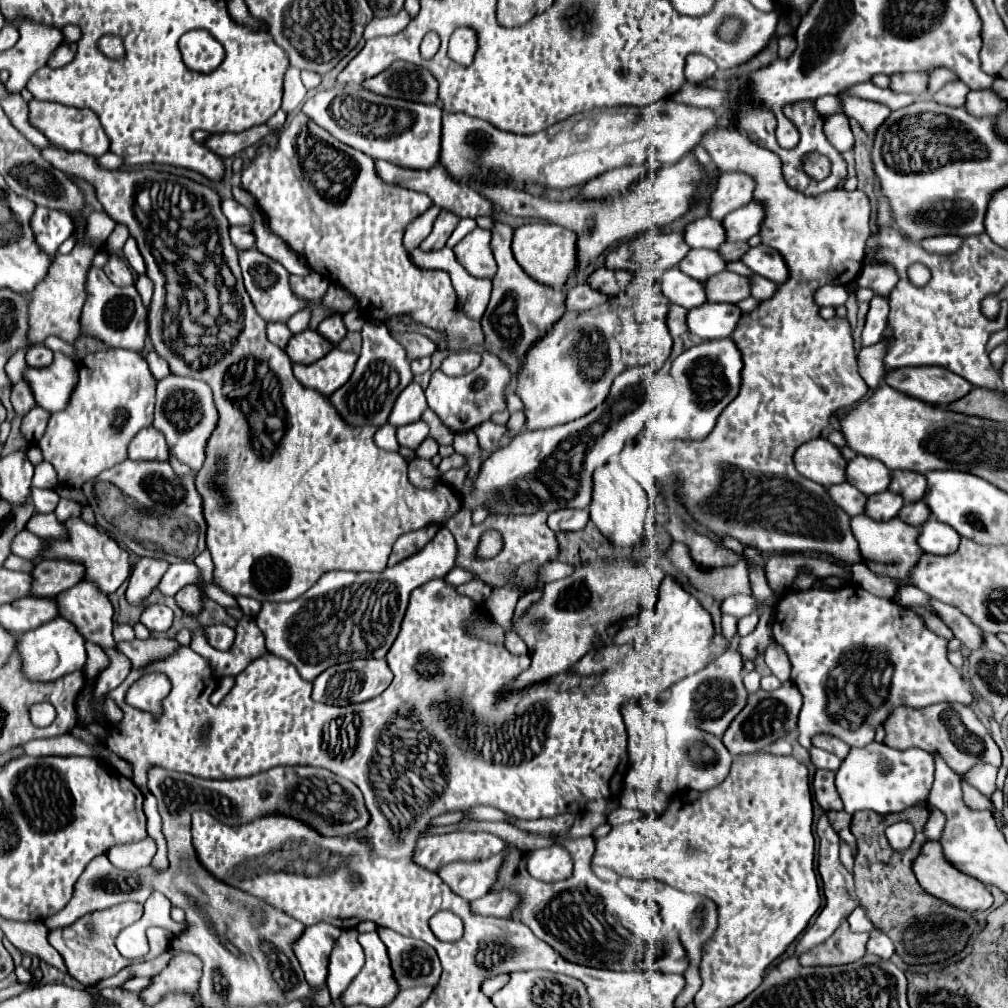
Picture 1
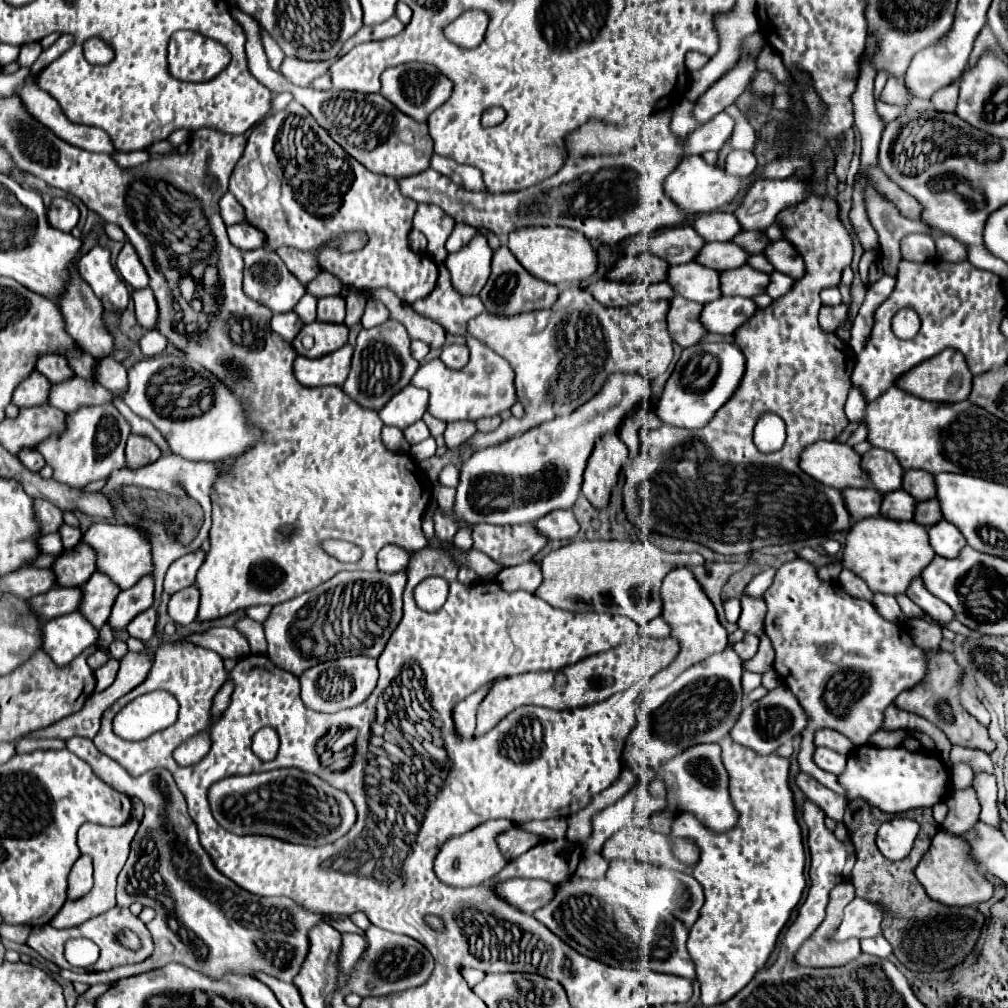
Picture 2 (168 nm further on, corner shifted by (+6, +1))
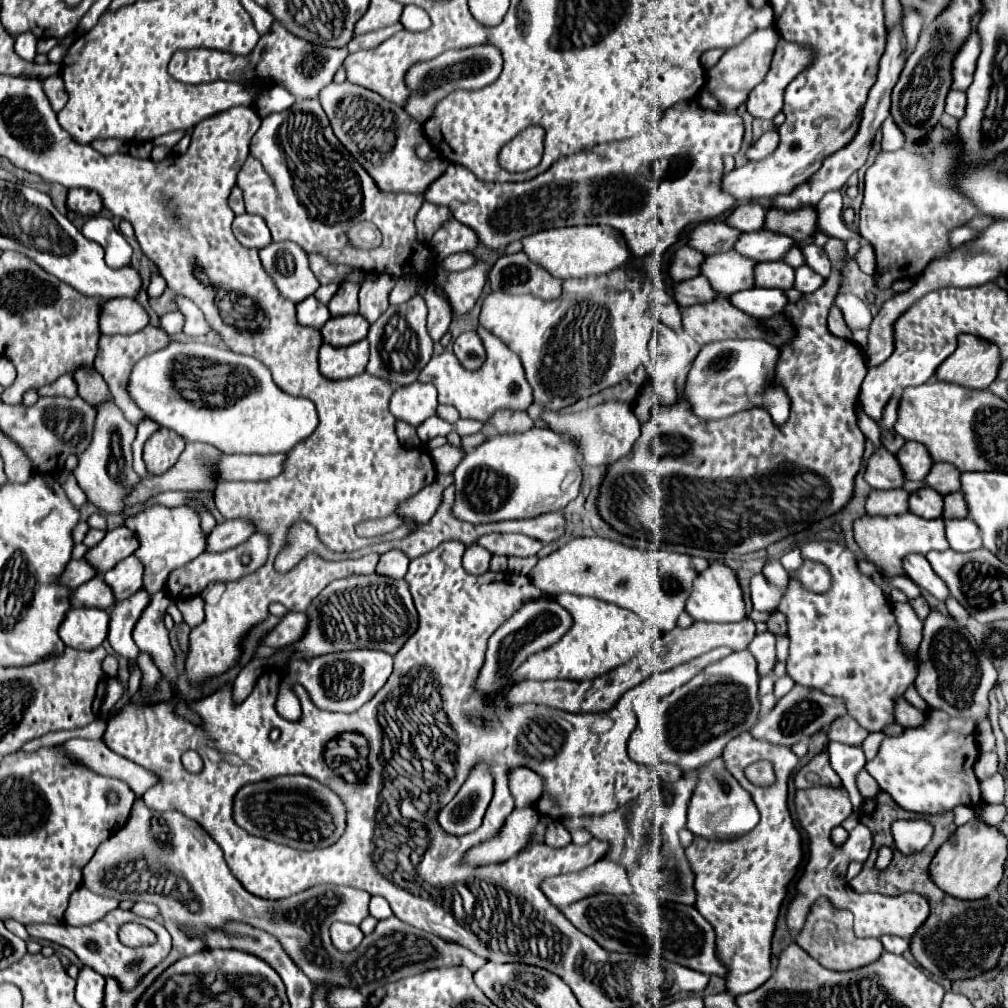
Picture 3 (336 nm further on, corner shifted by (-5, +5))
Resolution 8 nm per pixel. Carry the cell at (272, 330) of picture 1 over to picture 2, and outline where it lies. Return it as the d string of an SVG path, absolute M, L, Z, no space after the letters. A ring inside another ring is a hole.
M294 311L274 315L270 325L272 325L272 331L280 333L286 341L292 341L292 339L296 337L296 333L304 327L304 323L300 321L300 317L296 317L296 313L294 313Z

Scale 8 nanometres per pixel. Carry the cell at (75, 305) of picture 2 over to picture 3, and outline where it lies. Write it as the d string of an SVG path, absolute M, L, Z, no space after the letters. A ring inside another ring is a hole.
M109 299L101 305L99 327L103 335L131 335L149 323L145 309L135 299Z

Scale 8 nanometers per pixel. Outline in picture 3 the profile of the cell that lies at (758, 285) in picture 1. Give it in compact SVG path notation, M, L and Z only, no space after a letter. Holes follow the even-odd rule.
M807 265L795 269L795 289L801 293L813 293L823 285L823 277L819 277L815 271L811 271Z

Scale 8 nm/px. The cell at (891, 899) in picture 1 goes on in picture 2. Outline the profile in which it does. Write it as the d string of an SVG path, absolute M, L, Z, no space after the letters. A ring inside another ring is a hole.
M864 799L850 801L844 815L844 825L848 835L856 847L856 865L852 869L852 885L856 895L868 901L882 903L886 909L882 935L894 947L894 955L898 961L908 967L910 971L918 973L932 973L932 971L946 971L960 965L968 953L974 949L980 929L984 927L984 915L974 907L946 907L930 899L924 887L916 881L916 893L912 893L914 869L922 855L928 851L932 837L938 833L938 823L932 817L932 809L914 809L906 813L908 817L920 823L920 833L914 843L914 851L904 861L890 861L876 849L876 831L878 825L890 819L888 813L874 809Z

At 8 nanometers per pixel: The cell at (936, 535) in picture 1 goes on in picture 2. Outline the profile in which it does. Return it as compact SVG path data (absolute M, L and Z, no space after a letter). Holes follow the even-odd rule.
M940 521L932 525L928 533L930 533L930 545L936 551L936 555L942 555L948 559L956 557L956 553L960 553L960 549L966 545L960 529L956 529L956 525L948 521Z

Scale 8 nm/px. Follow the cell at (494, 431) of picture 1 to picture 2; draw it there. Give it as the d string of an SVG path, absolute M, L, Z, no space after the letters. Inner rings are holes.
M500 416L484 417L484 419L476 421L476 427L478 427L478 431L484 431L484 433L488 433L488 431L494 431L501 422L502 419Z

